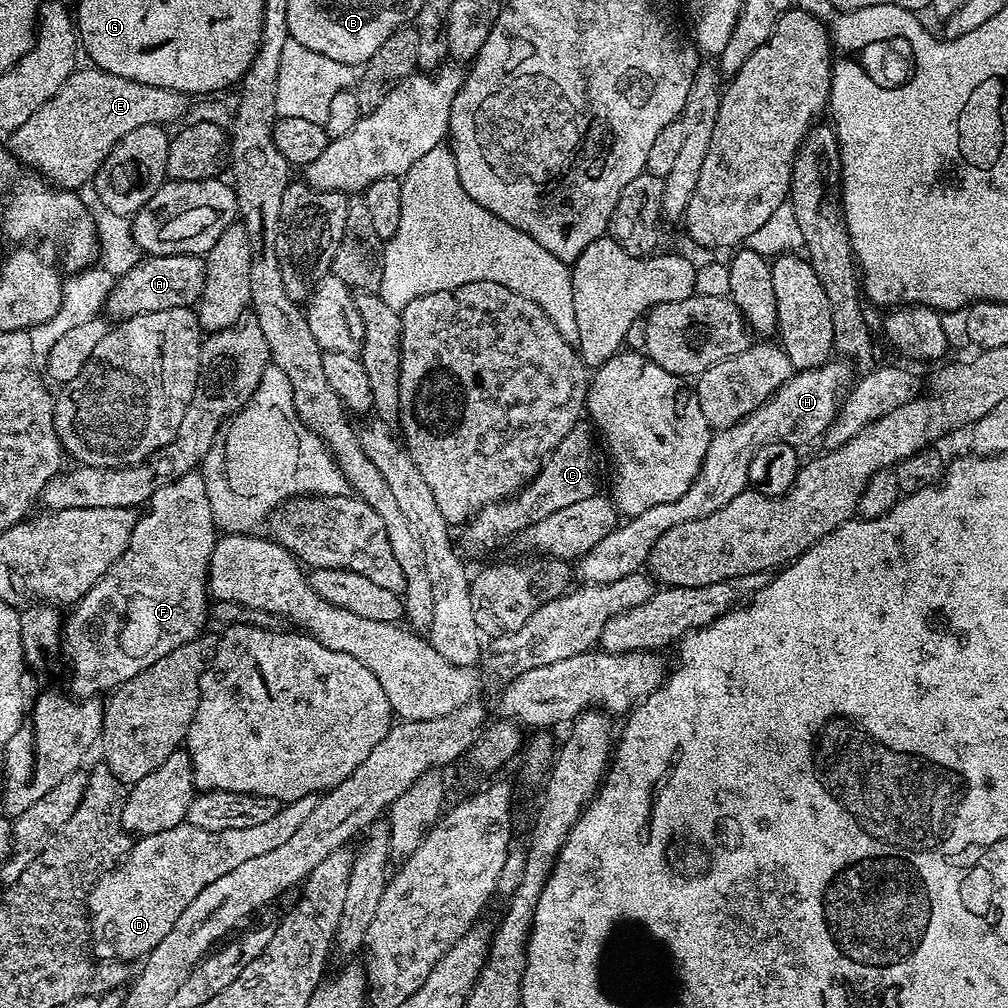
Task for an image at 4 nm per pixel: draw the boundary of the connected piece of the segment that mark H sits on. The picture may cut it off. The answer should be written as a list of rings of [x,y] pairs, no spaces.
[[[833,358],[828,363],[805,372],[797,371],[765,404],[758,406],[758,410],[751,412],[742,422],[719,429],[713,435],[704,466],[690,490],[686,490],[686,494],[682,494],[682,498],[674,502],[650,506],[650,510],[642,510],[642,514],[629,516],[617,523],[615,530],[606,534],[602,542],[579,557],[579,579],[585,584],[605,584],[618,582],[618,578],[626,578],[626,574],[641,571],[647,565],[650,550],[654,550],[654,542],[658,542],[658,538],[662,538],[662,534],[666,534],[670,526],[694,522],[694,518],[706,518],[706,514],[722,510],[722,506],[726,506],[730,498],[749,487],[750,462],[763,444],[781,440],[793,446],[801,446],[800,444],[819,441],[842,407],[842,397],[849,391],[852,372],[854,373],[853,365],[840,358]]]

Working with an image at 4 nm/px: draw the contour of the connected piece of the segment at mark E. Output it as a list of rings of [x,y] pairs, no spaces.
[[[95,66],[77,67],[75,72],[62,82],[58,94],[50,98],[22,126],[18,126],[10,133],[11,151],[21,165],[35,170],[43,176],[49,184],[65,190],[80,190],[84,183],[91,181],[100,168],[102,162],[114,150],[114,146],[130,130],[138,130],[138,126],[147,124],[159,124],[169,126],[175,120],[183,121],[188,112],[189,93],[178,90],[166,90],[162,86],[146,86],[146,82],[134,82],[130,78],[118,78],[118,74],[110,74],[106,70]]]

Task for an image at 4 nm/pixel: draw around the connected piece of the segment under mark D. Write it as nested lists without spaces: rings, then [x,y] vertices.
[[[307,796],[298,798],[289,804],[281,804],[278,814],[262,822],[259,826],[249,826],[242,830],[198,830],[198,826],[187,822],[174,826],[174,830],[162,830],[162,834],[150,834],[141,836],[140,848],[132,852],[132,860],[120,868],[120,872],[114,872],[104,877],[99,886],[92,886],[88,892],[88,915],[90,917],[90,952],[93,957],[109,957],[111,960],[116,956],[128,956],[133,962],[139,961],[170,934],[174,922],[182,915],[182,910],[215,882],[222,878],[222,874],[235,870],[242,862],[250,858],[261,856],[270,850],[275,850],[281,844],[291,838],[298,831],[298,826],[310,818],[314,806],[318,806],[320,796]]]

